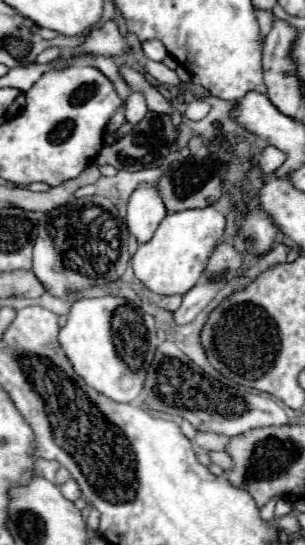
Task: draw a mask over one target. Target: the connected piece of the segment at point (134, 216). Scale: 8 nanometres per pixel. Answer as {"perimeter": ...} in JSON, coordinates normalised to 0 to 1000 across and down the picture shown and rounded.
{"perimeter":[[[459,336],[420,369],[413,413],[420,424],[452,439],[452,446],[479,446],[498,439],[525,406],[544,398],[544,380],[525,361],[525,347],[505,336]]]}

